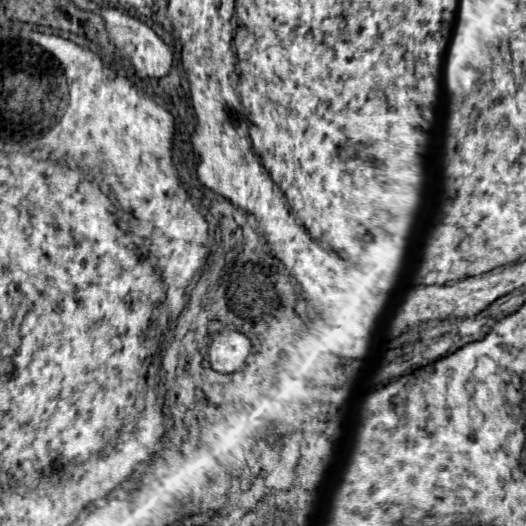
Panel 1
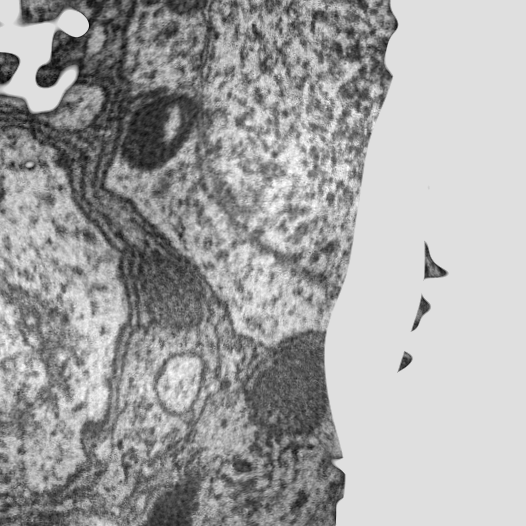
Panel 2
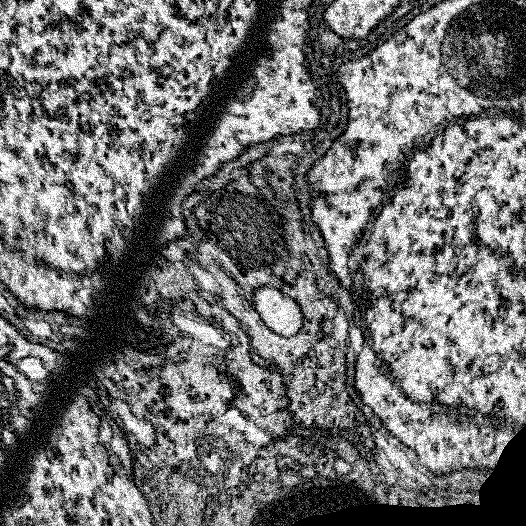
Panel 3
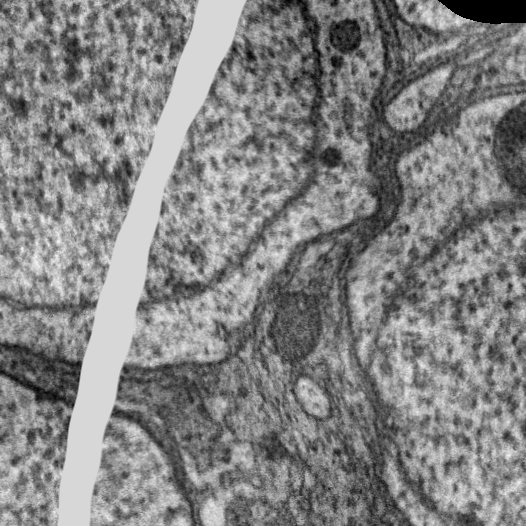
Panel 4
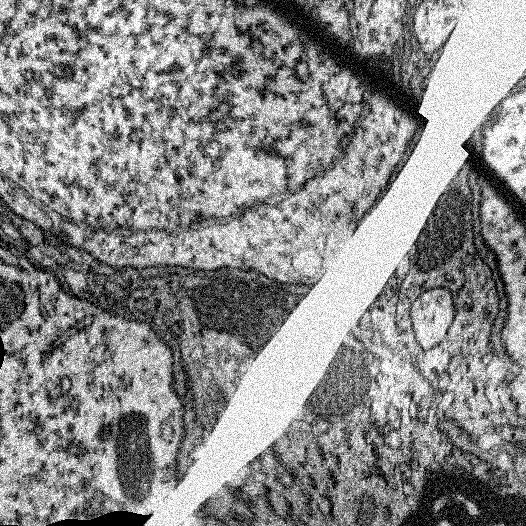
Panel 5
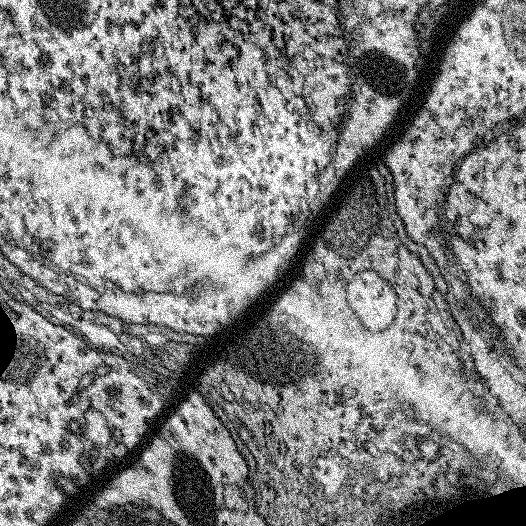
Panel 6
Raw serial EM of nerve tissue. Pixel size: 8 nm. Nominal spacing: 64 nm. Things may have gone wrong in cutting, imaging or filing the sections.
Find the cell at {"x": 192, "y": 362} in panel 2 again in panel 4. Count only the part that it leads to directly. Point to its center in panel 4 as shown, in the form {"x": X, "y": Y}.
{"x": 314, "y": 400}

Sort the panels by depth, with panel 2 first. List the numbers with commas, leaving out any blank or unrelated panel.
2, 5, 6, 3, 1, 4

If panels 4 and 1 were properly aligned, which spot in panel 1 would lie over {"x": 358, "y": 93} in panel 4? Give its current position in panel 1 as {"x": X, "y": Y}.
{"x": 197, "y": 34}

